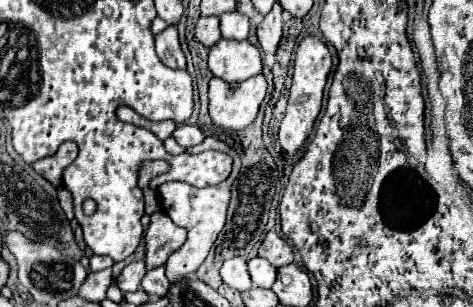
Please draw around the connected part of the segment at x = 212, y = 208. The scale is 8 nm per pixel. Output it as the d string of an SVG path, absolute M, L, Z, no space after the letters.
M205 137L205 141L201 141L201 145L189 147L187 153L201 153L201 151L207 151L207 149L223 151L223 153L227 153L227 155L233 157L233 171L231 171L231 177L229 179L225 179L217 187L205 187L205 189L197 189L197 187L191 187L191 185L185 185L185 183L165 183L165 185L161 185L157 189L159 195L161 195L161 207L163 207L163 211L175 221L175 225L187 229L187 241L175 253L171 253L171 257L165 263L167 279L173 285L177 281L189 277L191 273L195 273L195 269L205 261L209 249L213 247L219 231L225 225L225 213L227 213L227 207L229 207L229 191L231 191L233 181L239 175L239 167L241 167L239 155L235 153L235 149L231 149L227 143L219 141L217 137Z

